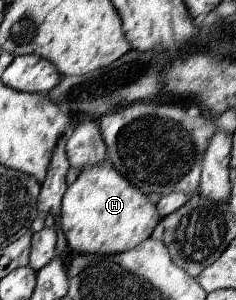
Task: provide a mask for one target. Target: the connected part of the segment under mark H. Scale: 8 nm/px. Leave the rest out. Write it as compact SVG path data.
M106 161L82 170L61 200L60 224L67 247L74 254L120 254L135 249L151 234L162 218L157 204L131 185Z

